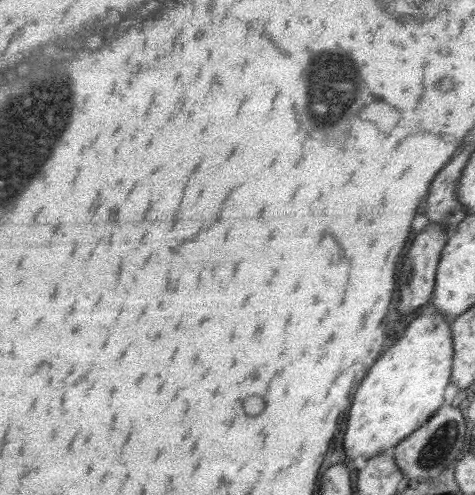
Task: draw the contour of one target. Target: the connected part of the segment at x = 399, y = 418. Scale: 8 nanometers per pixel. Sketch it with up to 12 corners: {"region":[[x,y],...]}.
{"region":[[411,320],[353,394],[343,450],[388,451],[443,404],[450,321]]}

